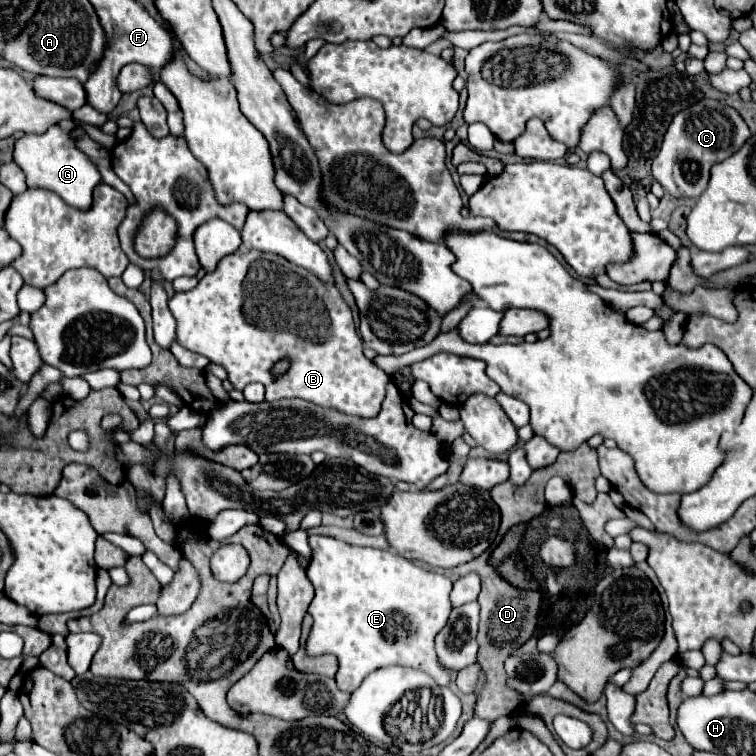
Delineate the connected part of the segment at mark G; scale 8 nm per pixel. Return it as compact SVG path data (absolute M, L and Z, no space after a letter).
M51 126L45 134L25 134L15 142L13 162L25 172L29 188L45 188L63 198L65 204L73 208L89 208L91 192L101 182L97 168L91 164L87 156L81 156L81 150L75 148L69 134L59 126Z

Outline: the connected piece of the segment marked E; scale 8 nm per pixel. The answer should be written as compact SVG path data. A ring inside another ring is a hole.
M309 536L309 544L313 548L313 558L307 566L307 578L315 588L315 598L311 600L307 612L313 616L313 626L305 644L307 656L321 656L333 654L339 660L339 672L335 676L337 686L345 692L353 692L365 676L379 668L387 666L405 666L405 668L421 668L439 686L449 684L449 674L441 668L433 640L437 632L447 624L451 602L451 580L443 574L423 570L415 562L409 562L397 556L391 550L377 550L377 548L361 548L347 544L337 538L329 536ZM401 616L405 620L407 634L401 634Z

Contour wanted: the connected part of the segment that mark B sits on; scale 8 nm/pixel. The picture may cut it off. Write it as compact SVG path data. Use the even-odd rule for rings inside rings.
M247 250L243 254L235 252L231 256L225 256L217 270L213 274L205 274L199 284L189 290L189 292L177 292L171 300L169 300L169 308L173 312L173 316L177 318L177 342L191 350L191 352L197 352L197 354L203 354L205 358L209 358L213 364L219 364L227 370L227 376L229 376L229 382L233 384L235 390L243 390L247 384L251 382L261 382L265 386L265 400L267 402L273 402L273 400L281 400L281 398L301 398L301 400L307 400L307 402L313 402L321 408L333 408L333 410L339 410L339 412L345 412L349 416L361 416L361 418L373 418L379 414L381 410L381 402L385 400L385 388L387 384L391 382L389 380L389 374L383 372L377 364L373 364L371 360L365 358L363 354L363 340L361 336L355 332L355 326L353 326L353 316L351 316L351 310L349 306L345 304L345 300L341 298L339 290L333 286L333 284L323 284L315 274L311 274L309 270L305 268L299 268L291 262L287 262L285 258L277 256L277 254L265 254L265 252L259 252L259 250ZM283 358L289 358L289 376L271 376L271 370L273 366L283 360Z

